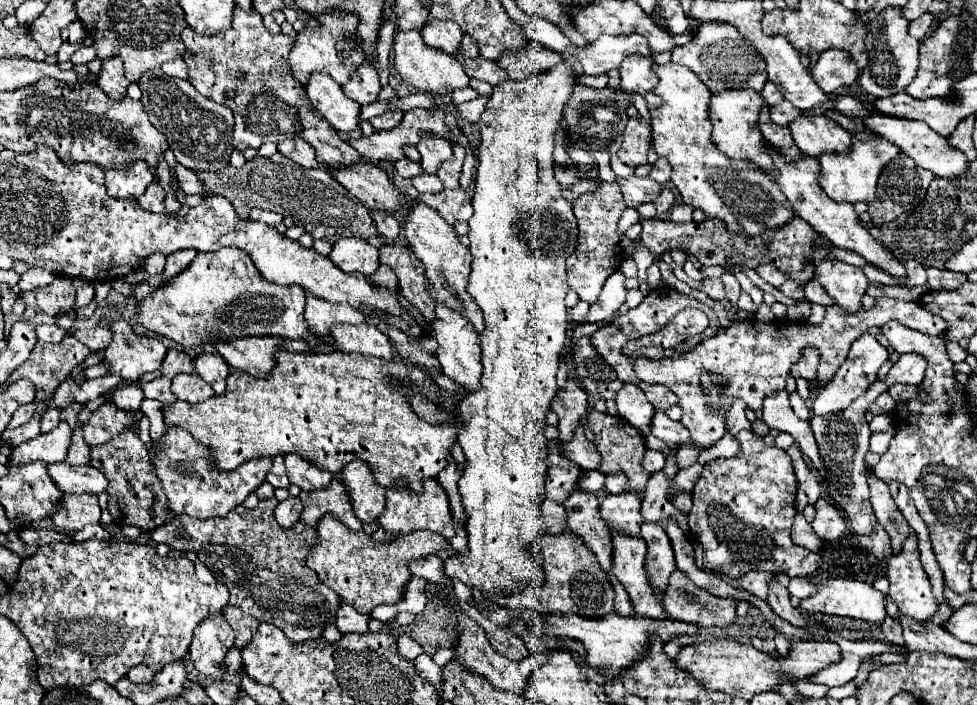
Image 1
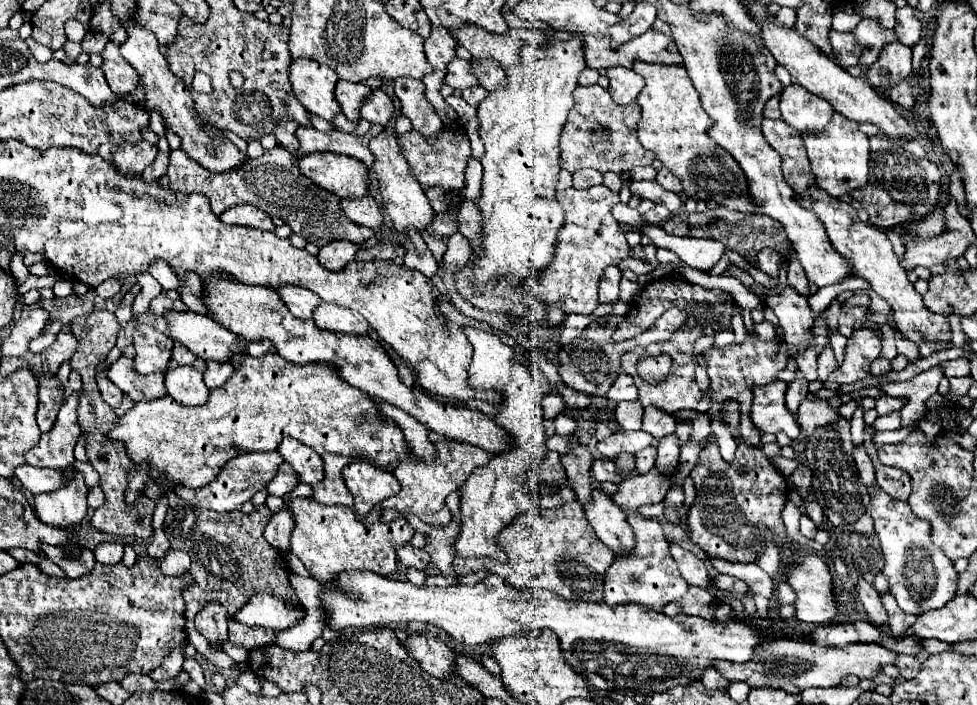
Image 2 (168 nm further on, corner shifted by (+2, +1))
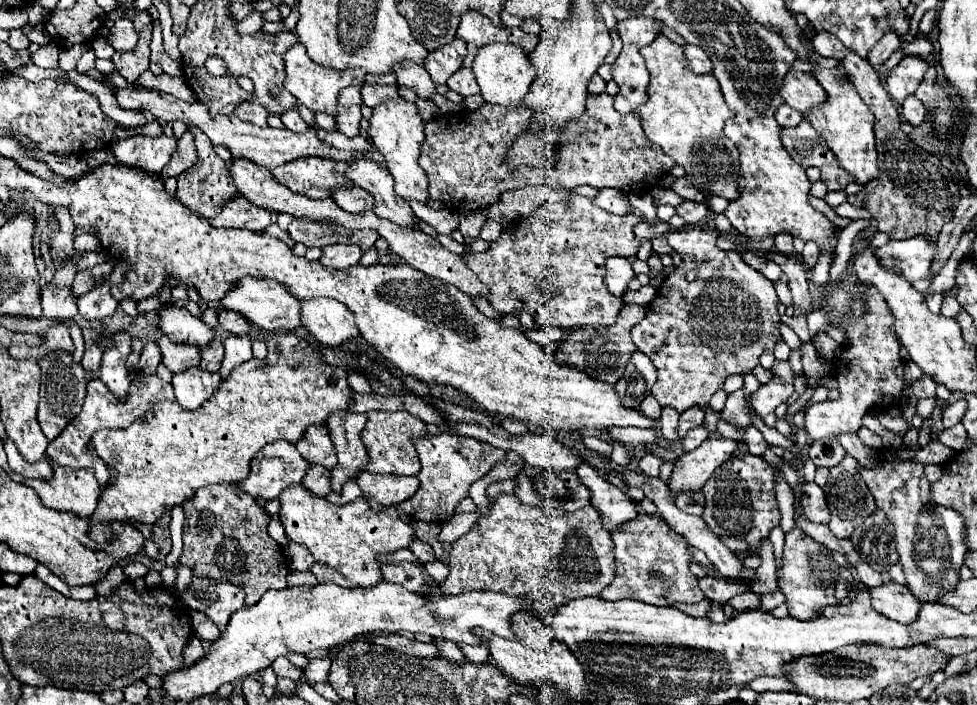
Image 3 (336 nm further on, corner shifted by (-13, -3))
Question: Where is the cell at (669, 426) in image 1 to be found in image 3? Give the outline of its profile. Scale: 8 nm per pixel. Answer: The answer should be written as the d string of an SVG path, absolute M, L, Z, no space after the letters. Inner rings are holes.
M662 407L662 417L660 417L660 431L662 437L668 441L678 441L678 417L680 413L672 407Z

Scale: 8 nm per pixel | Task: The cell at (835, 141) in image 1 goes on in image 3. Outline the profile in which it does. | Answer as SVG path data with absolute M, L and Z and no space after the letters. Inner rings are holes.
M790 69L784 77L780 95L792 109L806 113L808 109L812 109L824 101L826 91L820 87L820 83L810 73Z

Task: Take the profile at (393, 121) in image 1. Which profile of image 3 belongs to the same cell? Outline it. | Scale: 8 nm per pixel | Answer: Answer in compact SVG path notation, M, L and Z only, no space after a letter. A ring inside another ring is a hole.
M362 85L362 101L368 107L376 107L380 105L380 101L398 97L396 85Z

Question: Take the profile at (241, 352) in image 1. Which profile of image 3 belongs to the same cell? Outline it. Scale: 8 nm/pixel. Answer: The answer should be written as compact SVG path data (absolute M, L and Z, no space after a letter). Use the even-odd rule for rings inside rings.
M164 307L158 311L158 329L174 343L194 343L208 345L214 341L216 333L200 319L192 317L184 307Z

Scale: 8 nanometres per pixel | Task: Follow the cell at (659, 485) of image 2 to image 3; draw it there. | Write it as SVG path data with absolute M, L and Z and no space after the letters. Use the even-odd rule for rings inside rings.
M716 431L694 451L680 455L668 485L672 489L672 495L676 495L678 491L702 489L704 483L714 473L714 469L728 461L736 449L738 449L736 439L722 437Z

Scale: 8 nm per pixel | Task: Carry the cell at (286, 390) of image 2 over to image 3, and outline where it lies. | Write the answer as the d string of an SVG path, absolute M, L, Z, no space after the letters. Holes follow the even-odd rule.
M268 333L266 335L268 357L250 359L220 381L218 391L212 399L200 405L196 411L182 409L176 401L162 401L152 405L142 417L138 417L128 429L104 429L94 433L90 447L96 455L116 469L116 477L102 489L98 497L98 507L92 513L88 537L96 543L110 543L114 533L110 523L156 523L168 507L184 505L192 499L200 487L214 483L234 483L244 481L250 473L250 461L268 443L284 439L288 443L298 443L304 437L304 429L314 423L326 423L328 415L336 409L348 409L350 387L346 381L344 367L332 367L320 357L320 353L308 345L308 341L294 333Z

